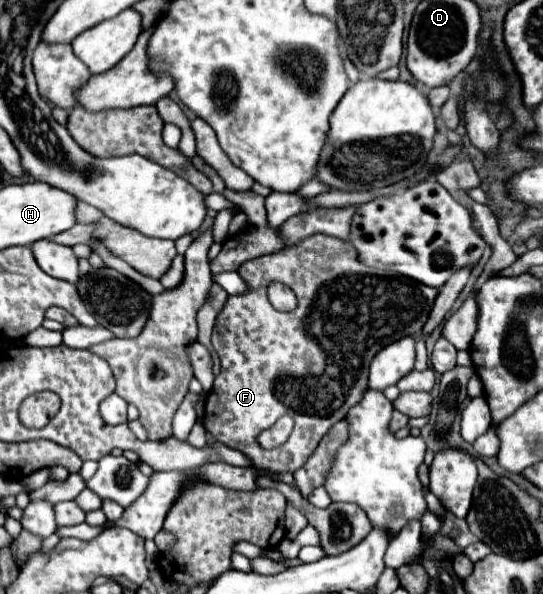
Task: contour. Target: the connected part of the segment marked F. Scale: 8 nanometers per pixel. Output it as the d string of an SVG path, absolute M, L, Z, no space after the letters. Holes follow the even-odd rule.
M316 234L316 236L310 236L294 246L288 246L288 248L282 248L280 252L274 252L274 254L266 254L266 256L260 256L258 260L248 260L244 262L240 268L238 268L238 274L244 276L246 284L248 284L248 292L246 294L240 294L240 296L230 296L222 308L222 312L218 314L216 318L216 324L214 324L214 332L212 332L212 346L214 350L218 352L220 356L220 362L222 362L222 370L220 374L216 376L214 380L214 386L212 386L212 392L206 396L206 404L204 404L204 428L218 440L222 442L224 446L228 448L234 448L234 450L240 450L248 456L252 456L252 460L256 460L256 464L260 464L260 468L268 468L268 470L274 470L274 472L296 472L298 468L304 466L304 462L312 456L312 452L316 450L316 446L320 444L320 440L324 438L324 434L338 422L342 420L348 410L352 406L356 406L364 392L368 390L368 364L370 360L376 356L376 352L380 352L384 346L388 346L390 342L396 342L404 336L416 336L422 332L428 316L430 316L430 310L432 310L432 304L434 304L434 298L438 294L436 288L430 288L426 284L420 284L412 278L406 278L406 276L400 276L400 274L380 274L378 270L366 266L360 262L358 258L358 252L356 248L350 244L350 242L342 242L342 240L336 240L336 238L328 238L324 234ZM272 282L280 282L284 286L288 286L296 298L298 298L298 308L294 312L278 312L270 300L268 300L268 284ZM280 416L292 416L294 418L294 430L292 430L292 436L280 446L280 448L274 448L274 450L264 450L262 446L258 446L258 434L266 428L270 428Z

